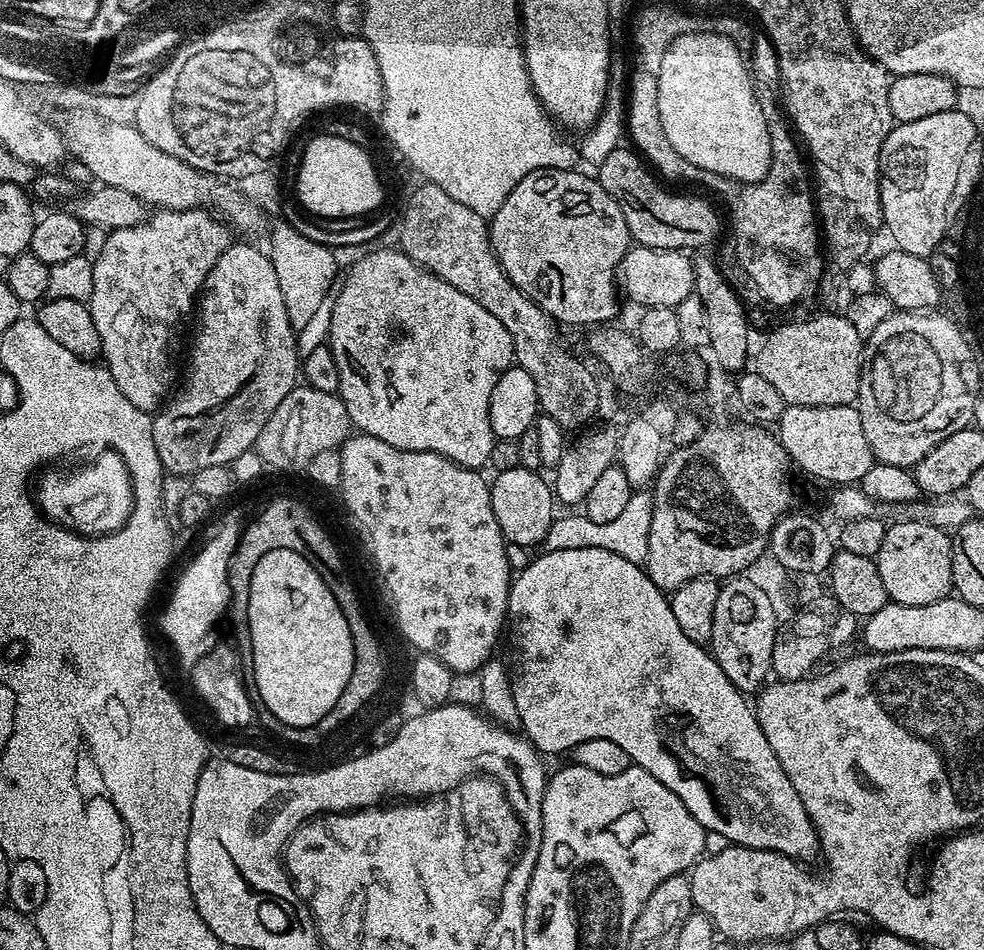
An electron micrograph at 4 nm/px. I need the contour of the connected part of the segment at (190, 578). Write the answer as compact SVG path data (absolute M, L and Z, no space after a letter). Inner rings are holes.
M232 508L216 524L212 537L200 548L200 553L184 568L176 580L176 589L164 608L160 628L168 635L176 660L184 672L191 671L198 658L208 649L206 638L219 620L225 619L228 610L228 567L230 558L244 532L246 516Z

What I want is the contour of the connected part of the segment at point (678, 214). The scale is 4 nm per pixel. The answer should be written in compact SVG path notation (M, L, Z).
M621 146L610 150L606 162L598 165L598 172L601 186L606 194L610 194L610 198L614 198L614 202L618 202L618 210L622 210L622 218L626 218L629 237L639 247L679 252L704 250L709 247L707 244L715 242L720 232L720 216L715 208L717 205L703 195L683 196L680 193L683 191L665 186L631 147Z

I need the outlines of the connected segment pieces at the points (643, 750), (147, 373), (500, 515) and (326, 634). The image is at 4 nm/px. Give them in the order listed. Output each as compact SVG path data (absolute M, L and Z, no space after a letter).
M579 548L578 550L541 551L537 560L532 560L524 569L515 573L512 588L508 592L508 615L510 632L516 635L516 648L520 657L516 660L516 672L511 677L514 703L520 719L519 727L529 744L541 754L548 752L564 752L576 747L588 739L609 739L615 745L622 746L635 767L646 770L666 786L694 814L694 818L704 827L705 833L721 836L724 842L732 846L753 848L754 850L770 850L790 860L809 862L821 855L820 836L816 832L810 814L806 814L806 806L802 806L802 798L798 798L798 790L790 786L790 778L786 778L786 770L782 770L782 762L772 750L770 742L766 742L766 734L762 734L762 726L756 721L756 713L749 697L740 692L732 684L730 678L722 672L711 651L707 647L690 642L686 634L674 619L674 610L666 595L665 589L659 588L648 577L641 565L630 562L619 554L610 554L610 550L597 548Z
M165 208L153 213L132 228L114 230L103 237L104 245L92 260L94 294L90 301L94 326L98 326L102 360L108 373L114 382L118 382L118 390L126 394L127 400L134 402L138 410L149 414L155 413L173 391L180 327L187 316L189 319L193 315L194 305L214 262L218 262L218 258L222 258L222 254L234 243L233 229L223 219L213 218L203 208L187 208L181 212Z
M519 467L495 473L496 481L491 481L494 518L498 518L498 526L509 545L517 544L520 548L532 548L535 544L543 545L554 519L554 492L549 481L547 484L542 477L540 472Z
M270 550L262 554L258 566L254 566L254 578L250 578L250 602L248 603L248 625L250 626L250 646L254 658L254 682L258 686L258 694L262 698L266 710L270 710L275 717L280 718L287 726L292 727L317 727L322 717L331 710L331 707L342 695L346 682L350 679L351 671L354 668L354 642L350 634L350 627L347 625L346 617L342 609L335 601L330 587L322 578L322 574L315 569L312 561L300 552L294 550Z

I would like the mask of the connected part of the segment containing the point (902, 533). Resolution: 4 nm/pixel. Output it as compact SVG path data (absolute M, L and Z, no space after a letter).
M896 520L884 529L882 550L874 557L878 566L878 575L882 577L882 586L886 586L889 601L902 606L930 606L930 602L947 600L953 595L952 586L952 536L938 526L926 522L906 522Z

